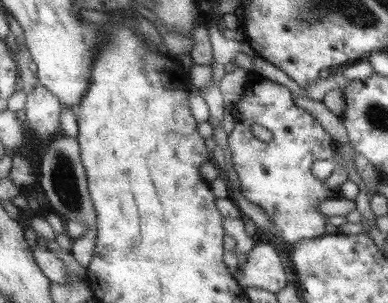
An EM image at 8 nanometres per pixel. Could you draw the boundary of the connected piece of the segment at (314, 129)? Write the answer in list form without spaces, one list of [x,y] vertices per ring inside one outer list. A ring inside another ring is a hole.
[[[265,78],[246,85],[241,98],[230,107],[234,127],[227,135],[232,166],[237,174],[243,197],[265,214],[274,234],[289,245],[325,234],[325,218],[316,212],[316,204],[327,198],[338,198],[339,186],[347,180],[346,170],[343,167],[333,169],[323,180],[312,174],[312,164],[315,160],[329,160],[333,156],[331,144],[335,141],[308,112],[295,106],[292,95],[285,86]],[[253,124],[260,124],[271,131],[271,140],[263,142],[253,136],[249,129]]]

